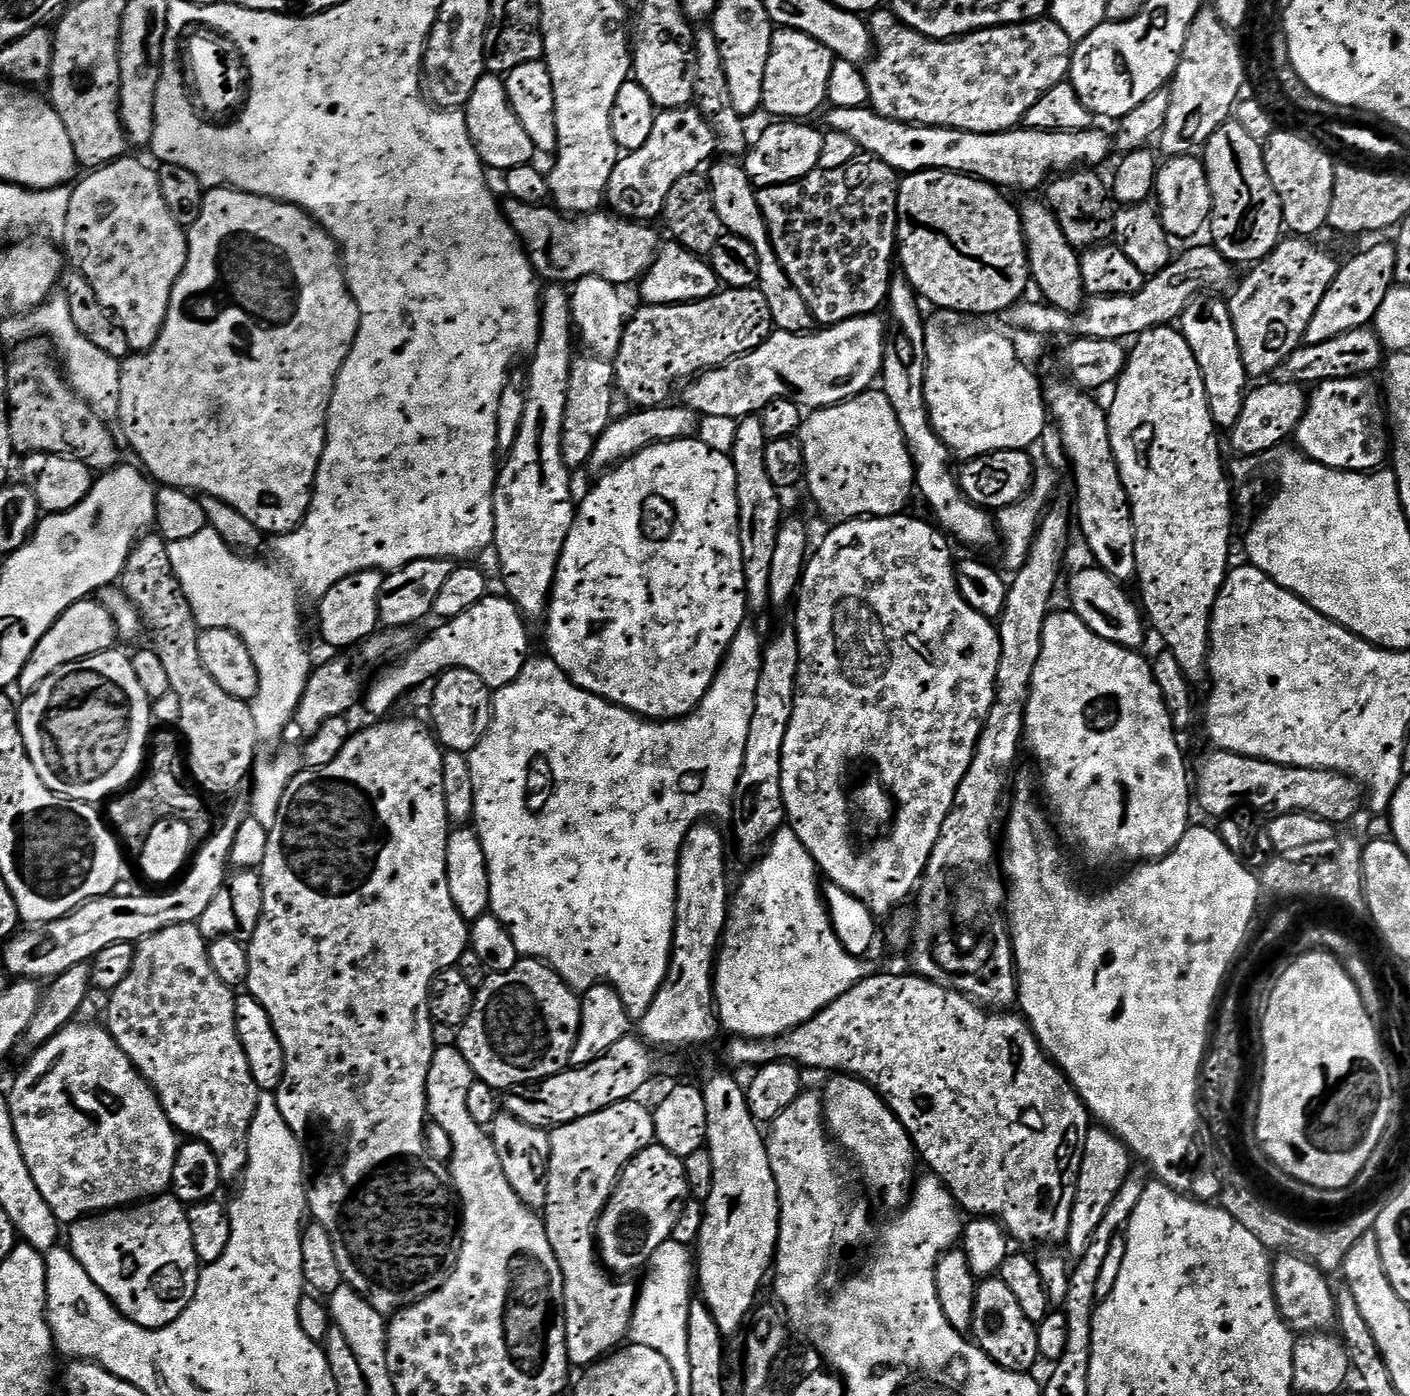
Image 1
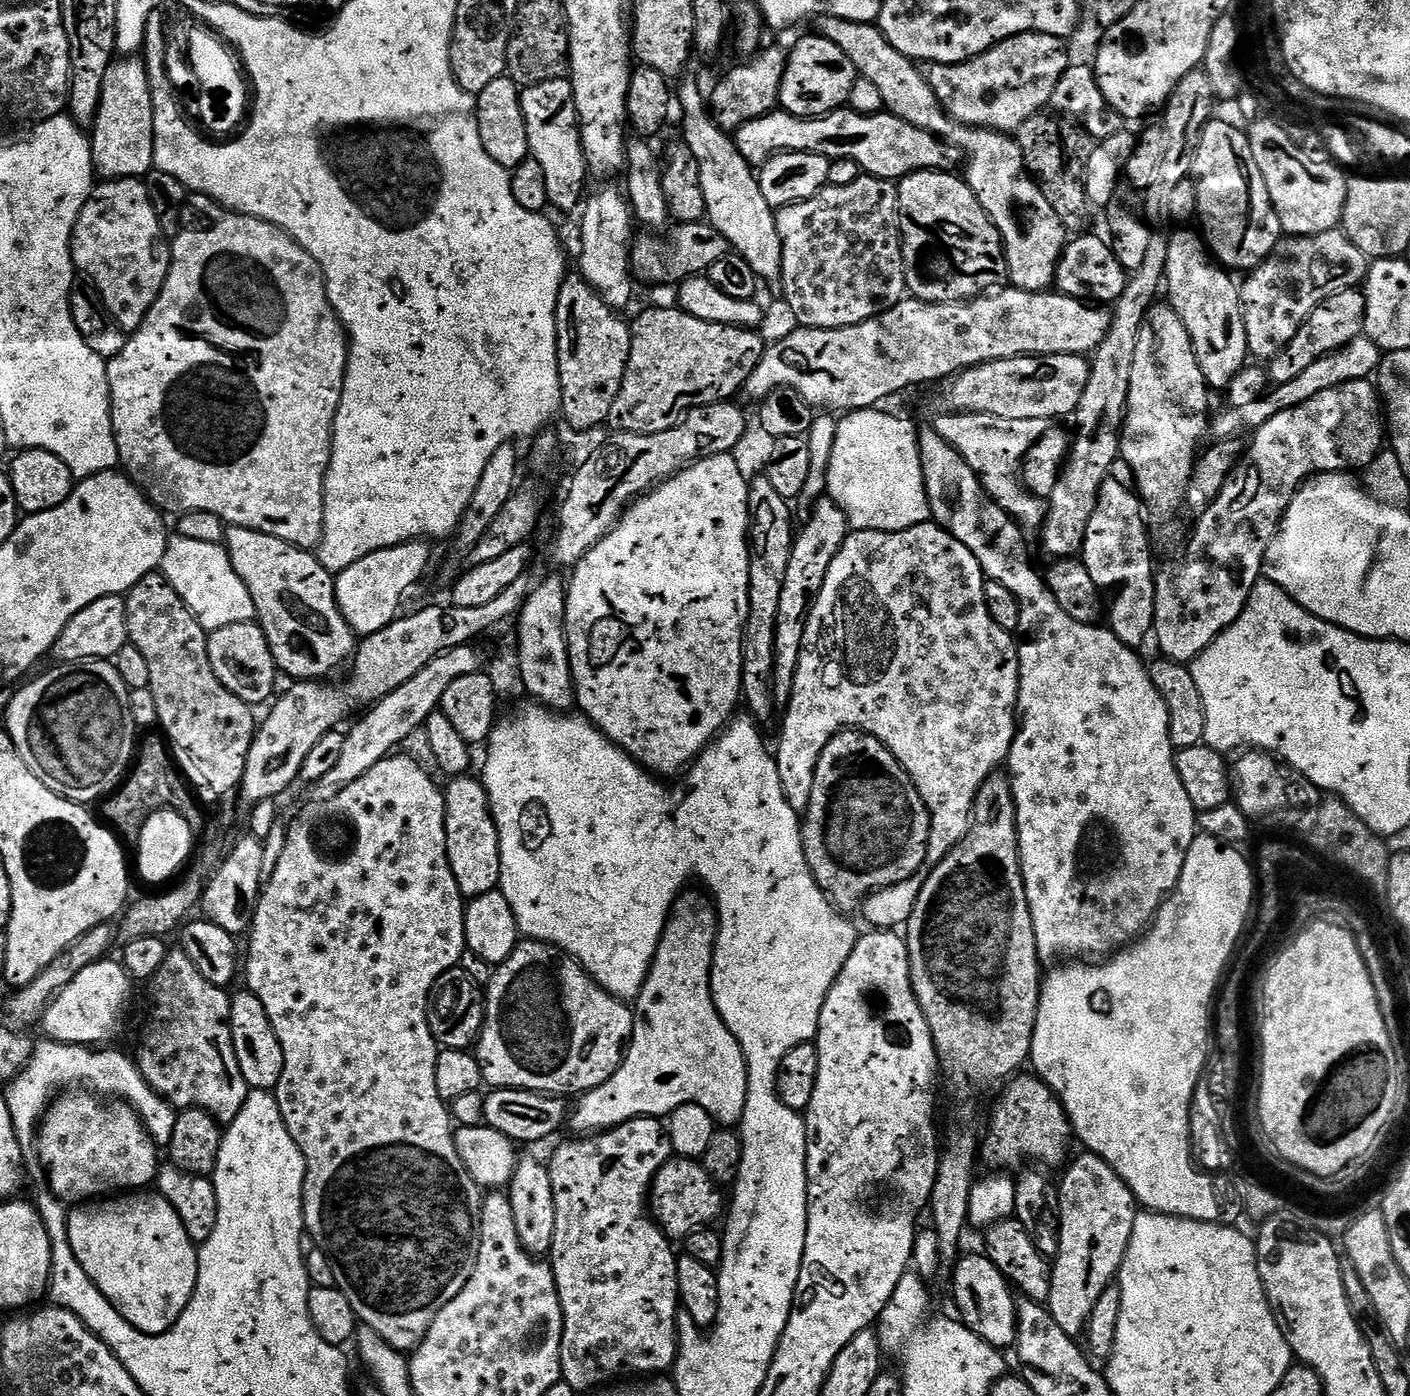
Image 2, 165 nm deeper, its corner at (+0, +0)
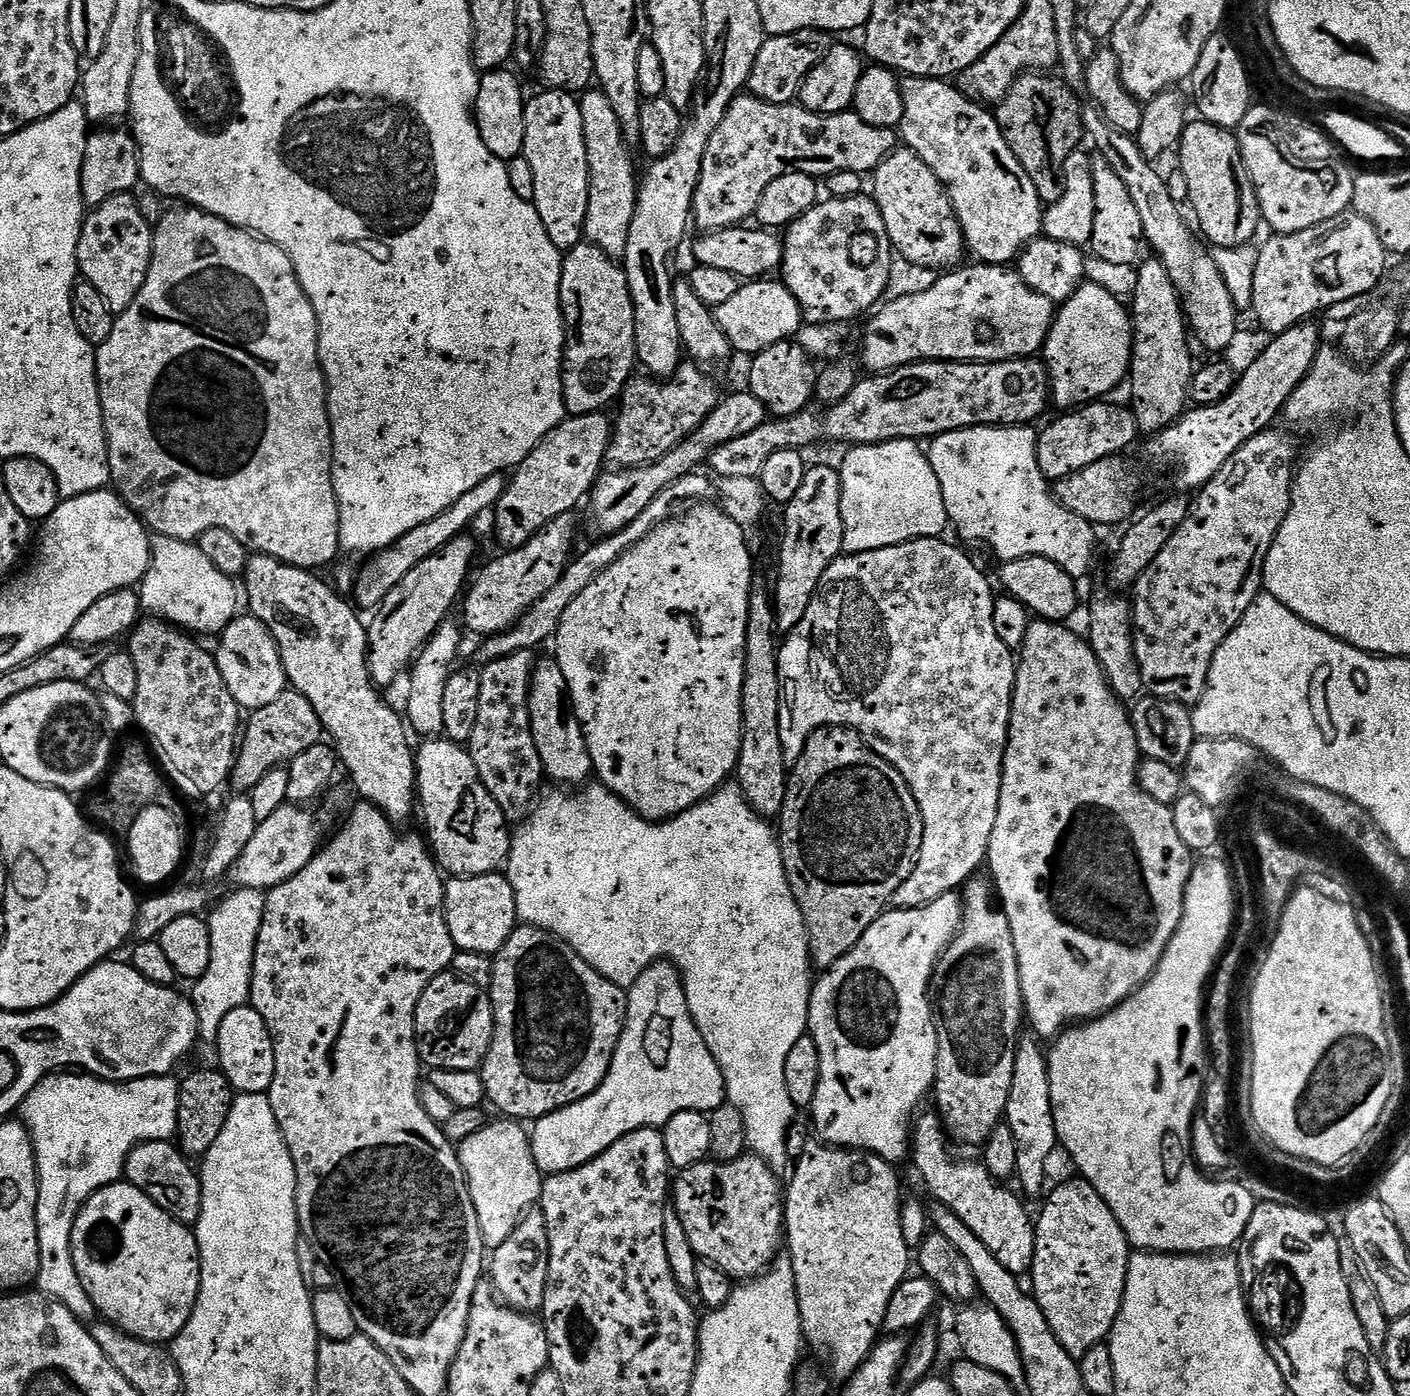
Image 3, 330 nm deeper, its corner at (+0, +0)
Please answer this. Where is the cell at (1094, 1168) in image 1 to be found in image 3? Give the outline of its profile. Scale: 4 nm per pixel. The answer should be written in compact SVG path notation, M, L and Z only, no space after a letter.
M1075 1179L1049 1191L1044 1209L1035 1217L1036 1260L1030 1273L1030 1291L1042 1306L1054 1338L1071 1356L1079 1358L1112 1334L1124 1301L1130 1245L1102 1194L1087 1180Z

